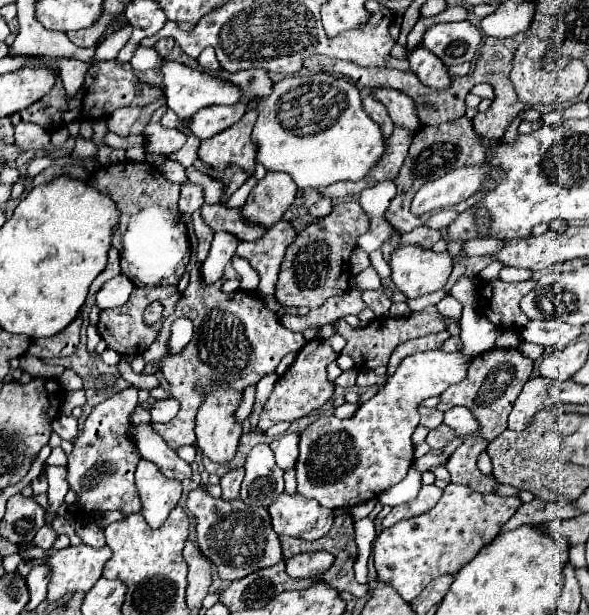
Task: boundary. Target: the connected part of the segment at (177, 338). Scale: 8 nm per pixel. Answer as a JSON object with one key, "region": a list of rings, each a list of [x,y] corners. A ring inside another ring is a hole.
{"region":[[[177,319],[173,325],[171,325],[171,339],[169,339],[169,351],[171,353],[179,353],[189,341],[191,341],[191,335],[193,335],[193,325],[189,319]]]}

